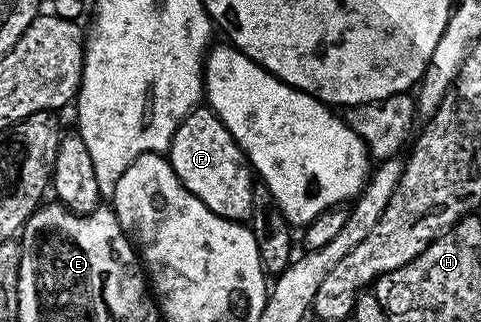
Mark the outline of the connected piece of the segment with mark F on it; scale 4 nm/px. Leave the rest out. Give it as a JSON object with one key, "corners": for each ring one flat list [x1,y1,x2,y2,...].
{"corners":[[199,105,182,119,170,142,168,158,179,181,197,199,204,201,212,213,235,221,245,220,249,216,255,176,246,156,238,148,238,142,209,106]]}

